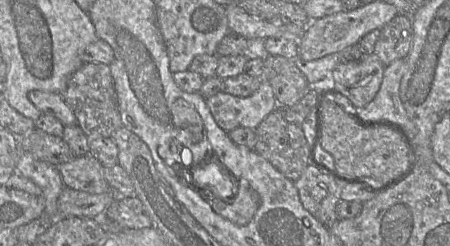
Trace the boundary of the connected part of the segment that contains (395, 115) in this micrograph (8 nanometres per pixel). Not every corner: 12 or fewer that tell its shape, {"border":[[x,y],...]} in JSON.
{"border":[[407,58],[385,66],[374,99],[363,119],[394,121],[413,139],[417,129],[400,99]]}

